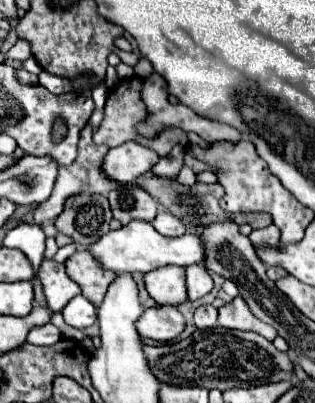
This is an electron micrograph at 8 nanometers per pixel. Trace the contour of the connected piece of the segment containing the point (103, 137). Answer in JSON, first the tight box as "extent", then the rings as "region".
{"extent":[94,77,146,147],"region":[[[138,77],[120,81],[108,95],[104,119],[94,131],[96,143],[106,143],[108,147],[118,147],[126,141],[138,141],[134,125],[146,117],[146,107],[140,99],[142,81]]]}

